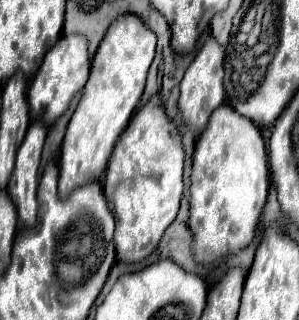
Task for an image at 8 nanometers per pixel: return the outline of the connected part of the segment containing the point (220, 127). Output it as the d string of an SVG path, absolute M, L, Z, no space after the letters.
M228 104L218 106L206 130L196 142L194 166L192 166L192 186L190 186L190 230L194 236L194 258L200 264L214 266L216 260L222 260L228 254L234 254L246 248L252 238L268 196L268 158L264 150L264 140L260 130L244 116L240 116Z

